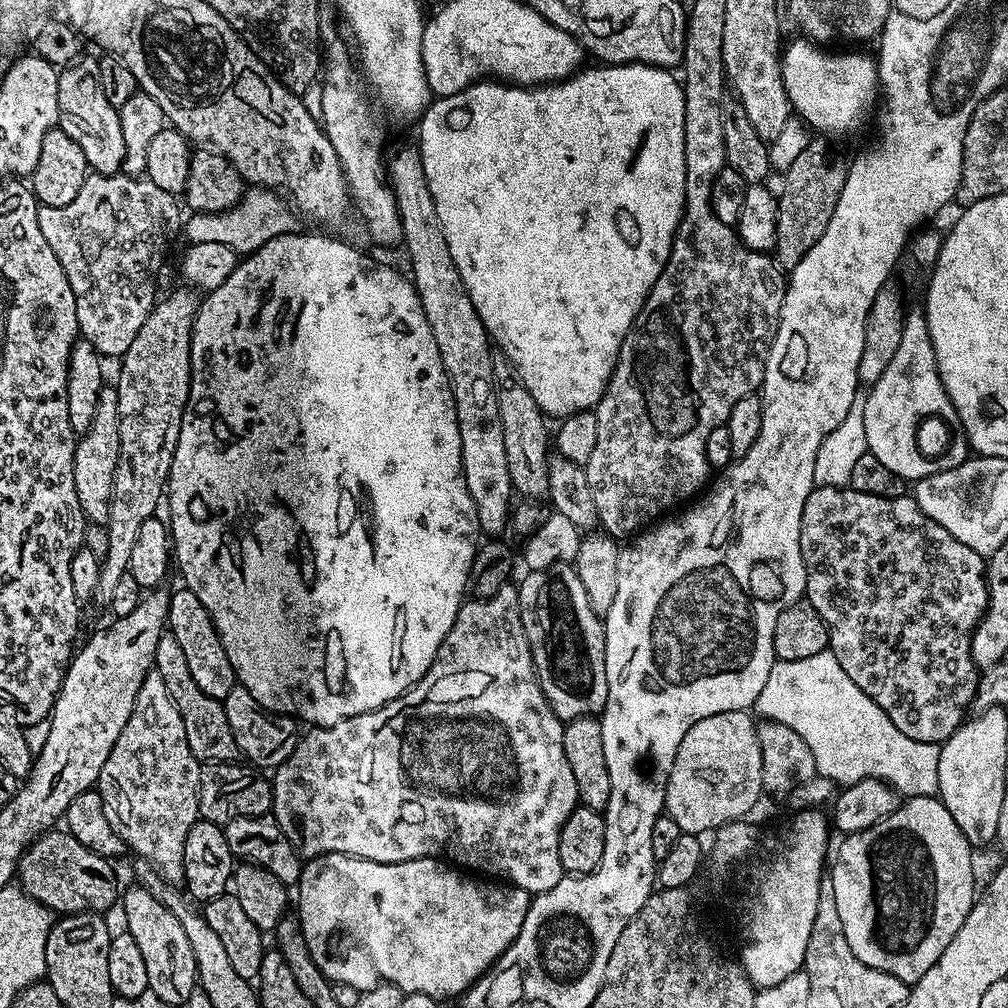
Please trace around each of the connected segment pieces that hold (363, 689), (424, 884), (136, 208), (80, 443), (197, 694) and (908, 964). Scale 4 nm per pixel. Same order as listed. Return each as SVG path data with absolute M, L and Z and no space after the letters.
M297 230L297 231L294 231L294 232L290 232L290 233L287 233L287 234L286 234L286 235L284 235L284 236L280 236L280 237L276 237L276 238L274 238L274 239L273 239L273 240L272 240L272 241L268 241L268 242L266 242L266 244L265 244L265 245L263 245L263 246L261 246L261 248L259 248L259 249L257 249L257 250L256 250L256 251L254 251L254 252L249 252L249 253L247 253L247 255L245 255L245 256L244 256L244 257L243 257L243 259L241 259L241 260L240 260L240 261L239 261L239 263L237 263L237 265L236 265L236 269L235 269L235 270L234 270L234 274L230 274L230 278L226 278L226 282L222 282L222 286L218 286L218 287L217 287L217 288L216 288L216 289L215 289L215 290L213 290L213 291L212 291L212 292L209 292L209 293L207 293L207 295L205 295L205 296L204 296L204 297L203 297L203 300L202 300L202 303L201 303L201 306L200 306L200 311L199 311L199 312L197 312L197 313L196 313L196 321L195 321L195 322L194 322L194 326L193 326L193 327L192 327L192 381L191 381L191 382L190 382L190 390L189 390L189 391L188 391L188 405L187 405L187 406L185 406L185 407L184 407L184 430L183 430L183 433L182 433L182 435L180 435L180 437L179 437L179 438L178 438L178 446L177 446L177 447L176 447L176 449L175 449L175 450L174 450L174 462L173 462L173 463L172 463L172 465L171 465L171 466L170 466L170 474L169 474L169 475L168 475L168 483L167 483L167 485L166 485L166 508L167 508L167 504L168 504L168 516L169 516L169 517L168 517L168 516L167 516L167 519L168 519L168 520L169 520L169 521L170 521L170 548L171 548L171 551L172 551L172 552L173 552L173 553L174 553L174 564L175 564L175 567L176 567L176 564L177 564L177 566L178 566L178 567L180 567L180 576L181 576L181 578L182 578L182 579L184 579L184 580L181 580L181 581L182 581L182 584L183 584L183 587L185 587L185 588L189 588L189 589L190 589L190 591L191 591L191 592L193 592L193 593L194 593L194 594L198 594L198 599L200 599L200 601L201 601L201 602L202 602L202 606L206 606L206 610L207 610L207 611L208 611L208 613L209 613L209 614L210 614L210 618L211 618L211 619L212 619L212 621L213 621L213 622L214 622L214 626L215 626L215 627L216 627L216 629L217 629L217 630L218 630L218 634L219 634L219 635L220 635L220 637L221 637L221 638L222 638L222 646L223 646L223 647L224 647L224 649L225 649L225 650L226 650L226 654L227 654L227 655L228 655L228 657L229 657L229 658L230 658L230 666L234 666L234 670L235 670L235 671L236 671L236 678L237 678L237 681L238 681L238 684L239 684L239 687L242 687L242 688L245 688L245 689L246 689L246 690L250 690L250 694L254 694L254 698L255 698L255 699L256 699L256 700L257 700L257 702L259 702L259 704L260 704L260 705L261 705L261 706L262 706L262 707L264 707L264 708L266 708L266 709L268 709L268 711L270 711L270 712L279 712L279 713L281 713L281 714L283 714L283 715L286 715L286 716L290 716L290 717L293 717L293 718L295 718L295 719L296 719L296 720L297 720L297 721L300 721L300 722L303 722L303 720L305 720L305 722L306 722L306 723L305 723L305 725L308 725L308 726L315 726L315 727L318 727L318 728L329 728L329 727L330 727L330 726L334 726L334 725L335 725L335 724L337 724L337 723L338 723L338 722L342 722L342 721L343 721L343 720L345 720L345 719L346 719L346 718L354 718L354 717L355 717L355 716L357 716L357 715L358 715L358 714L366 714L366 713L367 713L367 712L373 712L373 711L374 711L374 710L378 710L378 709L379 709L379 708L381 708L381 707L382 707L382 706L386 706L386 705L387 705L387 704L389 704L389 703L390 703L390 702L391 702L391 701L392 701L392 700L396 700L396 699L397 699L397 698L399 698L399 696L400 696L400 695L401 695L401 694L402 694L402 693L404 693L404 692L408 692L408 691L410 691L410 689L411 689L411 688L412 688L412 687L414 687L414 686L415 686L415 685L416 685L416 684L417 684L417 683L418 683L418 681L420 681L420 680L421 680L421 679L422 679L422 677L423 677L423 676L425 676L425 675L426 675L426 673L427 673L427 672L428 672L428 671L429 671L429 670L430 670L430 666L431 666L431 665L432 665L432 663L433 663L433 662L434 662L434 658L435 658L435 657L436 657L436 655L437 655L437 654L438 654L438 650L439 650L439 649L440 649L440 647L441 647L441 646L442 646L442 642L443 642L443 641L444 641L444 639L445 639L445 638L446 638L446 634L447 634L447 633L448 633L448 631L449 631L449 630L450 630L450 626L454 626L454 622L455 622L455 621L456 621L456 615L457 615L457 614L458 614L458 610L459 610L459 609L460 609L460 606L461 606L461 604L463 604L463 603L464 603L464 601L465 601L465 599L466 599L466 593L464 593L464 587L466 587L466 586L467 586L467 584L468 584L468 576L469 576L469 577L471 577L471 576L472 576L472 575L473 575L473 570L472 570L472 560L473 560L473 559L474 559L474 558L475 558L475 556L476 556L476 551L477 551L477 549L478 549L478 541L479 541L479 540L480 540L480 539L481 539L481 536L482 536L482 533L481 533L481 531L480 531L480 523L479 523L479 522L478 522L478 514L477 514L477 513L476 513L476 507L475 507L475 506L474 506L474 498L470 498L470 490L469 490L469 489L468 489L468 487L467 487L467 486L466 486L466 478L465 478L465 477L464 477L464 467L463 467L463 466L462 466L462 438L461 438L461 437L460 437L460 431L459 431L459 430L458 430L458 414L457 414L457 413L456 413L456 403L455 403L455 402L454 402L454 394L453 394L453 393L452 393L452 384L451 384L451 383L450 383L450 382L449 382L449 380L448 380L448 371L447 371L447 370L445 370L445 368L444 368L444 367L443 367L443 366L442 366L442 354L438 354L438 342L437 342L437 341L436 341L436 339L435 339L435 338L434 338L434 334L433 334L433 333L432 333L432 331L431 331L431 330L430 330L430 322L426 322L426 314L425 314L425 313L424 313L424 311L423 311L423 310L422 310L422 302L421 302L421 301L420 301L420 299L419 299L419 298L418 298L418 294L417 294L417 293L416 293L416 288L415 288L415 287L414 287L414 286L413 286L413 285L412 285L412 282L411 282L411 279L409 279L409 277L408 277L408 276L407 276L407 275L405 275L405 273L404 273L404 276L403 276L403 274L402 274L402 273L400 273L400 272L399 272L399 270L398 270L398 269L396 269L396 268L391 268L391 266L390 266L390 265L388 265L388 264L379 264L379 262L378 262L378 261L376 261L376 260L371 260L371 258L370 258L370 257L368 257L368 256L367 256L367 254L366 254L366 253L364 253L364 252L359 252L359 251L360 251L360 250L361 250L361 249L360 249L360 248L359 248L359 247L356 247L356 246L355 246L355 245L353 245L353 244L349 244L349 243L348 243L348 242L347 242L347 241L345 241L345 240L341 240L341 239L339 239L339 238L335 238L335 237L334 237L334 236L332 236L332 235L330 235L330 234L316 234L316 235L320 235L320 236L303 236L303 234L302 234L302 233L303 233L303 231L300 231L300 230Z
M332 852L329 856L317 856L309 859L303 865L298 881L298 889L300 888L298 920L304 931L305 945L311 949L312 961L314 961L318 970L323 973L328 972L331 981L342 982L346 986L367 990L376 987L378 981L381 980L385 984L397 984L405 992L430 994L437 1002L443 1001L443 996L451 988L457 988L457 993L460 994L467 992L496 963L496 959L512 945L514 938L518 938L518 930L522 930L522 922L526 922L526 910L530 903L530 894L526 890L509 886L504 882L489 882L487 879L477 878L464 870L456 871L457 873L448 872L444 876L443 866L445 867L439 859L430 856L398 862L397 864L363 860L357 856L343 856L337 852Z
M92 172L82 182L82 190L78 190L74 202L66 202L66 206L40 204L36 209L38 226L42 226L50 250L54 250L58 262L62 262L62 270L76 295L80 336L89 340L101 357L123 357L124 352L130 350L130 342L134 342L134 334L142 330L142 322L146 322L158 303L156 279L160 276L160 267L176 235L182 232L182 216L180 218L176 200L173 193L154 186L147 178L123 174L103 176L100 172Z
M105 386L98 398L98 410L90 430L86 430L76 441L74 454L74 486L78 490L78 502L84 511L85 521L107 525L108 503L112 497L114 474L118 466L118 394L115 387Z
M170 634L161 636L154 670L162 674L162 682L166 682L166 690L170 690L170 698L174 706L178 706L178 714L182 714L182 726L186 726L186 742L190 742L194 758L201 762L235 761L238 756L236 743L230 722L226 722L223 703L198 690L194 678L190 678L190 670L186 670L186 658L182 655L182 646L178 646L178 638Z
M913 796L905 799L900 807L895 808L882 822L861 832L845 835L841 840L844 841L841 842L840 853L836 856L836 865L833 868L831 865L830 875L834 886L834 902L838 902L838 914L842 918L842 930L846 930L846 942L850 950L854 950L856 957L866 962L866 966L894 974L894 978L911 986L922 978L922 974L926 974L926 970L930 970L930 966L934 966L934 962L938 962L938 958L942 958L942 950L950 946L950 938L958 934L958 926L966 922L977 899L976 872L972 869L973 845L969 844L962 830L958 830L958 822L950 818L950 810L946 810L946 806L936 796Z

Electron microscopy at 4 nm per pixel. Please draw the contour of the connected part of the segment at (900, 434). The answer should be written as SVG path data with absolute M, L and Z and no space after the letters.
M909 311L905 315L902 330L904 340L898 342L898 354L890 366L886 366L882 378L878 378L878 382L871 385L864 396L868 451L905 482L915 482L928 475L938 474L941 470L930 458L916 455L914 429L918 421L926 414L938 414L941 410L952 412L952 403L936 369L934 346L925 324L923 311Z

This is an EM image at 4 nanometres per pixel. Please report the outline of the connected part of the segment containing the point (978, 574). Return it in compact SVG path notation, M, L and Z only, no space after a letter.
M850 486L843 488L813 487L812 493L806 498L806 506L802 514L800 527L800 549L806 566L806 593L807 603L818 610L822 622L828 628L828 648L838 658L842 670L850 674L854 686L862 690L879 708L884 711L909 738L918 742L930 742L941 745L949 740L969 715L968 707L973 707L976 699L976 685L978 683L978 669L972 661L972 635L978 622L984 617L988 608L988 578L986 575L985 557L975 553L969 546L954 538L949 530L944 530L933 518L928 518L919 509L918 502L911 495L905 494L895 498L862 494Z

